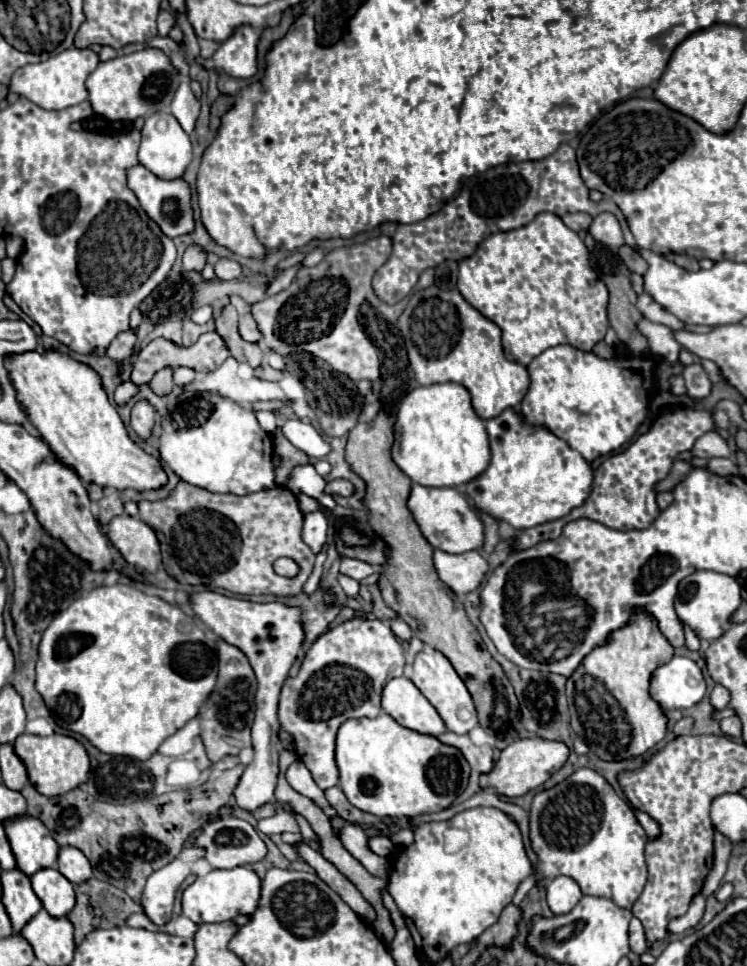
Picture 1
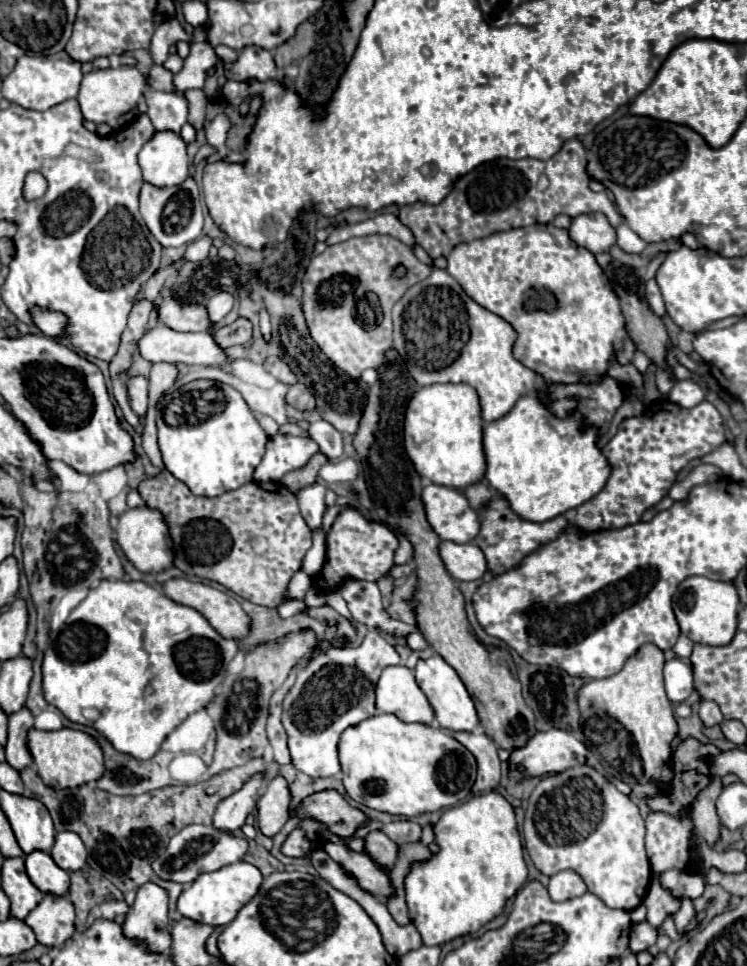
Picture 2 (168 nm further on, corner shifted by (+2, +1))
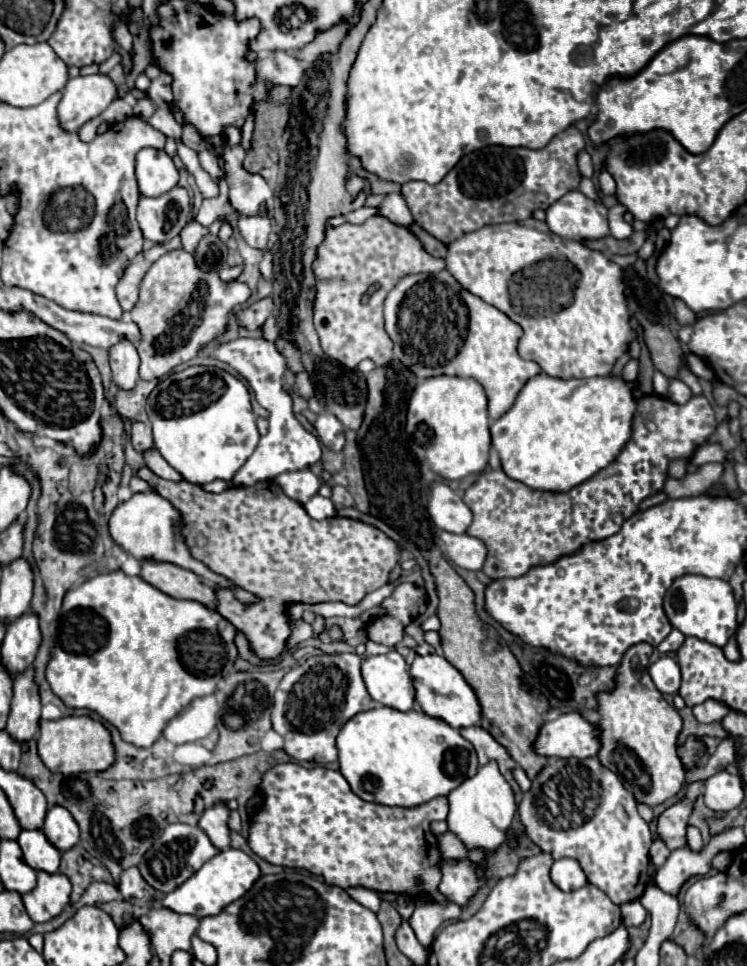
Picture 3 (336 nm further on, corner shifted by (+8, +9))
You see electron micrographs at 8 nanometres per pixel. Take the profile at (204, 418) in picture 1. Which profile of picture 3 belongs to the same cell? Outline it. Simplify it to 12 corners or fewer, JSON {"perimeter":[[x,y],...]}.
{"perimeter":[[215,366],[161,380],[155,448],[231,482],[259,442],[247,386]]}

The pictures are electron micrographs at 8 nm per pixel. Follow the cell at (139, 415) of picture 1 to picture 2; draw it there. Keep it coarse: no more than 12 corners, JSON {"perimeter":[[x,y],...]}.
{"perimeter":[[147,378],[127,380],[129,404],[135,414],[147,412]]}

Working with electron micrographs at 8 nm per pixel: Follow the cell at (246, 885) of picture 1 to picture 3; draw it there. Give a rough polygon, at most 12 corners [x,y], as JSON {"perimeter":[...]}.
{"perimeter":[[225,848],[161,898],[165,908],[217,916],[261,876]]}

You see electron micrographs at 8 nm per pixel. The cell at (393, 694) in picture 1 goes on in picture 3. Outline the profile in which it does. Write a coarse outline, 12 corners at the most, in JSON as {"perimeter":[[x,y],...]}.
{"perimeter":[[395,650],[371,656],[361,674],[371,698],[409,712],[415,688]]}

